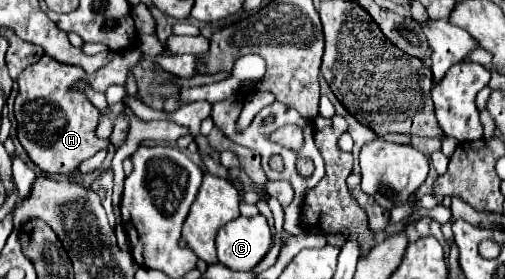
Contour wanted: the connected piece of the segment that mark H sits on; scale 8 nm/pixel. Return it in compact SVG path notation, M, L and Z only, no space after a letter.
M138 47L130 51L118 51L114 59L98 69L96 73L88 75L82 67L76 65L64 65L58 63L56 59L50 59L44 55L38 63L22 71L18 77L20 91L16 95L16 121L18 121L18 139L22 147L26 149L28 157L44 171L44 173L60 173L60 175L70 175L78 169L78 165L96 155L98 151L106 149L110 141L98 139L94 133L94 127L98 125L100 111L86 99L84 93L72 91L72 87L78 81L86 81L94 91L104 93L108 85L124 85L128 71L142 59L142 51Z

